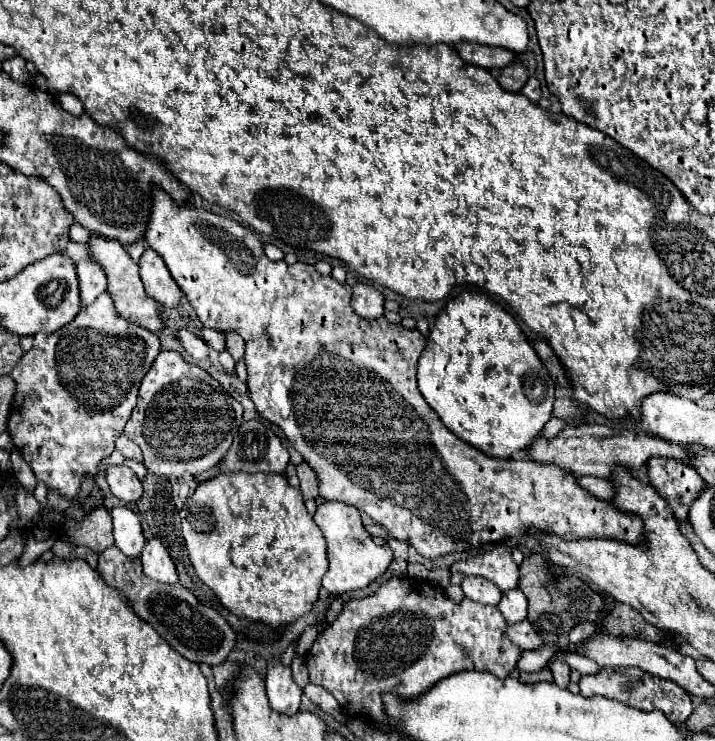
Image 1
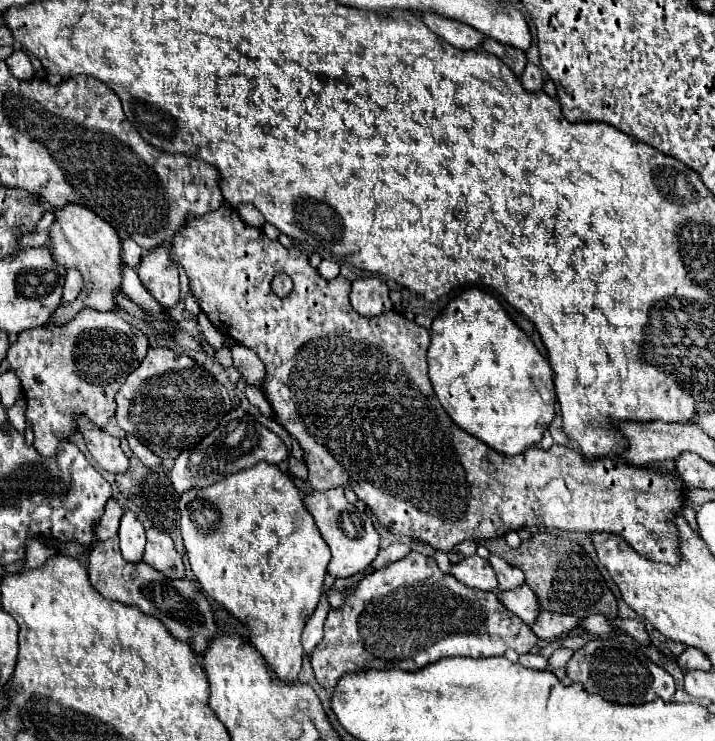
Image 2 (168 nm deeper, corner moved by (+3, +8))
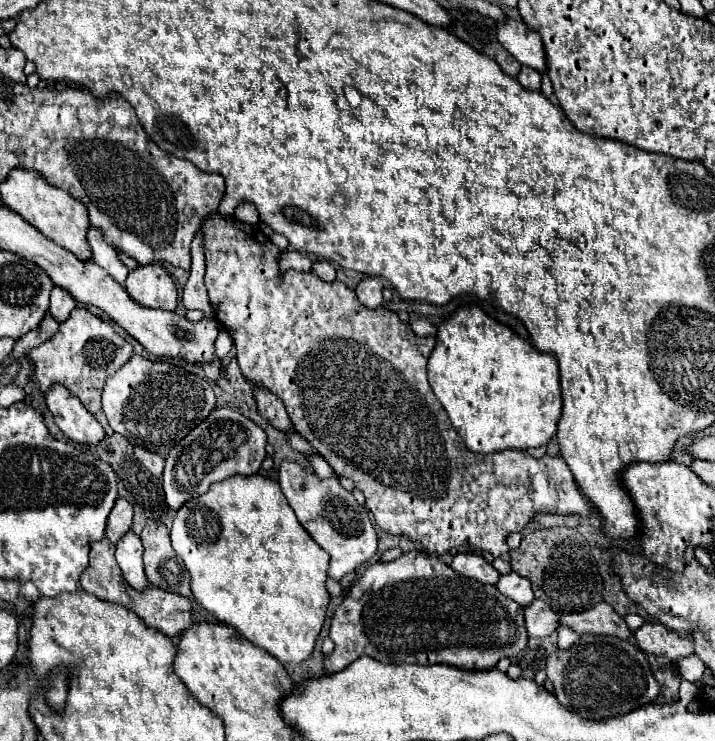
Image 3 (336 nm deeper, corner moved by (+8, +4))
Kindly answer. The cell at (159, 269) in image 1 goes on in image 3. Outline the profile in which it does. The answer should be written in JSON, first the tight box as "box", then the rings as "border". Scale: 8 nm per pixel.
{"box":[124,264,178,310],"border":[[[160,264],[138,266],[128,274],[124,286],[126,292],[142,306],[162,310],[176,310],[178,306],[178,292],[174,280]]]}

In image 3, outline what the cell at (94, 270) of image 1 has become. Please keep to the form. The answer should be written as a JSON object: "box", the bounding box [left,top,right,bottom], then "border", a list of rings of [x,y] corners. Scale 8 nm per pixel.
{"box":[48,286,76,322],"border":[[[54,286],[52,294],[50,294],[50,308],[48,308],[48,312],[52,316],[56,316],[58,322],[64,322],[70,316],[70,312],[74,310],[74,306],[76,306],[76,300],[70,296],[70,292],[66,292],[60,286]]]}

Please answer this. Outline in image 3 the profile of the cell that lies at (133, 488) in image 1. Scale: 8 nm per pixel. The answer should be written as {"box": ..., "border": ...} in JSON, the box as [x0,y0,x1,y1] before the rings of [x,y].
{"box":[46,386,106,446],"border":[[[52,386],[46,396],[46,404],[58,428],[66,434],[68,440],[76,444],[96,446],[106,438],[102,424],[64,386]]]}

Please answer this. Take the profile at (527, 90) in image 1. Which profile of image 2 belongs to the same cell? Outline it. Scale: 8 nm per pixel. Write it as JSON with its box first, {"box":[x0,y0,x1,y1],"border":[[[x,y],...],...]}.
{"box":[521,64,543,92],"border":[[[527,64],[523,76],[521,76],[521,84],[525,90],[529,92],[537,92],[543,88],[543,76],[541,76],[541,70],[535,66],[535,64]]]}

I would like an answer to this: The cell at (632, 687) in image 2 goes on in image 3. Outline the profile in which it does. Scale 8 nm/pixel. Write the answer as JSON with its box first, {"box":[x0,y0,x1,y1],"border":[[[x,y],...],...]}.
{"box":[546,636,660,720],"border":[[[580,636],[578,644],[568,652],[558,650],[548,656],[546,672],[560,704],[592,720],[628,714],[634,708],[654,702],[660,694],[660,684],[652,674],[646,654],[634,644],[634,640],[614,636]]]}

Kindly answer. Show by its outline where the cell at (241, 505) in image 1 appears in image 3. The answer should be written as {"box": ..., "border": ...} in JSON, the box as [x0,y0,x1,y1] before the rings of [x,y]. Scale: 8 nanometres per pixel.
{"box":[172,476,330,664],"border":[[[232,476],[216,482],[202,496],[182,504],[172,524],[172,546],[190,572],[194,598],[220,622],[236,628],[254,646],[264,648],[282,664],[306,660],[322,630],[328,592],[324,588],[330,556],[302,528],[294,510],[286,502],[280,484],[262,476]]]}

